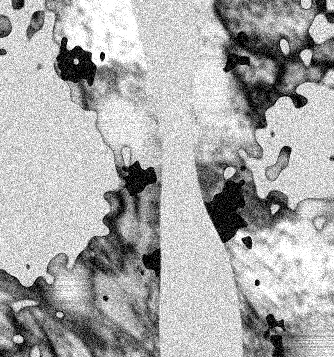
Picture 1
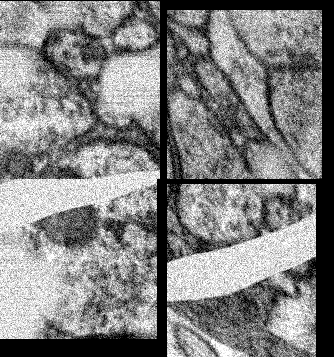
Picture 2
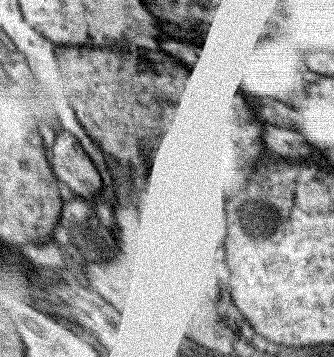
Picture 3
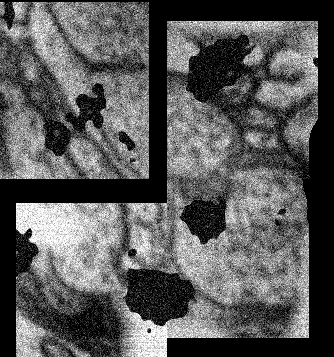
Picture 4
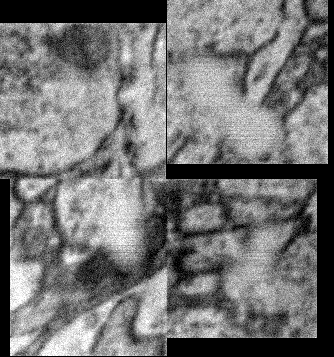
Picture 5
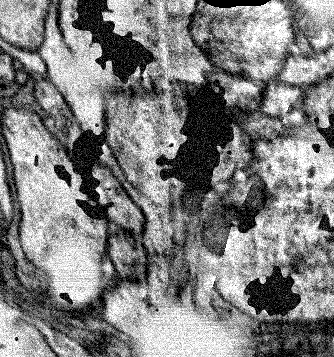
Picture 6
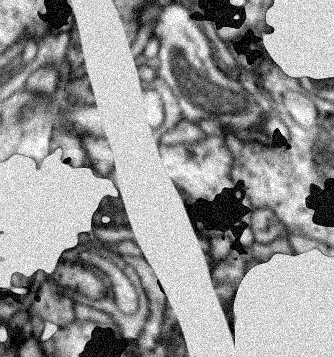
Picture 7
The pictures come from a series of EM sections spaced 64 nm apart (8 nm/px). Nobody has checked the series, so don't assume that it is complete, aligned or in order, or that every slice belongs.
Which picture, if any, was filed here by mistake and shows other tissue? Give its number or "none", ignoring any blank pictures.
7

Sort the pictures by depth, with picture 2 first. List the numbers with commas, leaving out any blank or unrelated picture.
2, 4, 6, 1, 5, 3

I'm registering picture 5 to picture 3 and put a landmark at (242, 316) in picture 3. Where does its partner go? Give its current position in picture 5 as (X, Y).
(107, 139)

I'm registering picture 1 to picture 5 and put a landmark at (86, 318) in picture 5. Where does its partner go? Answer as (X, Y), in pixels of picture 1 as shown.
(57, 329)

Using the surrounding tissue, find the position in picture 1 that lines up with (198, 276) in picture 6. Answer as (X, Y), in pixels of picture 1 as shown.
(235, 253)

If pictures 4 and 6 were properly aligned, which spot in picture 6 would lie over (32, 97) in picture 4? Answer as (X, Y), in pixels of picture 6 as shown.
(51, 127)

